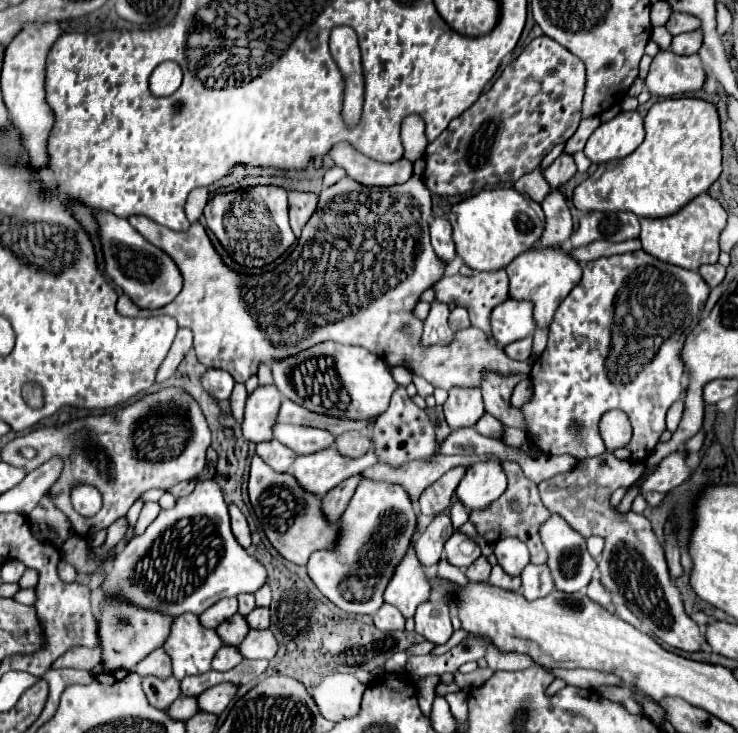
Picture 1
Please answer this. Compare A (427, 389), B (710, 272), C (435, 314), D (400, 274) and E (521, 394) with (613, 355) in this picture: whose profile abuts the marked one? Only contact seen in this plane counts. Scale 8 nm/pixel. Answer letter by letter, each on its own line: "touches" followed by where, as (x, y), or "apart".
A: apart
B: touches (703, 280)
C: apart
D: touches (531, 366)
E: touches (531, 393)

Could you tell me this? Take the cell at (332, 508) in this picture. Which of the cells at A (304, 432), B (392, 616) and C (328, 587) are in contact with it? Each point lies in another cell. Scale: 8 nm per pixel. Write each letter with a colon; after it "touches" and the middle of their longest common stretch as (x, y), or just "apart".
A: apart
B: apart
C: touches (350, 499)

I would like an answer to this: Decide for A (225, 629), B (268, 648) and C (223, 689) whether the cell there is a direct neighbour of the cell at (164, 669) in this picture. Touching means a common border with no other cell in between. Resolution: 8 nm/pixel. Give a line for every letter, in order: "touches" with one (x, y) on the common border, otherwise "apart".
A: apart
B: apart
C: apart

